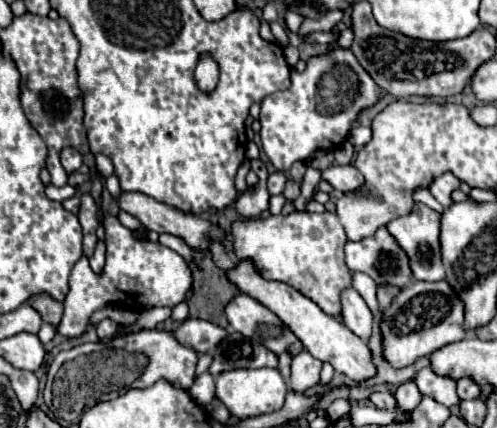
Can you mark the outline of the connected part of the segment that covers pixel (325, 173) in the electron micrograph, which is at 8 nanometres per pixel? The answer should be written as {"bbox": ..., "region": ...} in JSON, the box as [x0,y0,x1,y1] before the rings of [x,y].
{"bbox":[322,164,364,192],"region":[[[332,164],[332,166],[324,168],[322,170],[322,180],[332,184],[332,188],[340,190],[340,192],[358,190],[364,184],[364,176],[352,164],[348,164],[348,166]]]}

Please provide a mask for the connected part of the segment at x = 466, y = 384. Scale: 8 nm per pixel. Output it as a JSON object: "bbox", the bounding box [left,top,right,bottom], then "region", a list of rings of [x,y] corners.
{"bbox":[456,378,480,400],"region":[[[462,378],[456,384],[458,384],[458,396],[460,396],[460,400],[480,398],[480,386],[476,386],[476,382],[472,382],[470,378]]]}

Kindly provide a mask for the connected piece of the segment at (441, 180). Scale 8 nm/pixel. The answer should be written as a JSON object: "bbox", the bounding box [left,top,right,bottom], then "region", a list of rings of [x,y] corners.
{"bbox":[430,174,460,208],"region":[[[442,174],[442,176],[438,176],[434,182],[432,182],[432,186],[430,186],[430,192],[432,192],[432,196],[444,206],[444,208],[448,208],[448,206],[452,206],[454,202],[452,202],[452,192],[454,190],[458,190],[460,188],[460,180],[454,176],[454,174]]]}

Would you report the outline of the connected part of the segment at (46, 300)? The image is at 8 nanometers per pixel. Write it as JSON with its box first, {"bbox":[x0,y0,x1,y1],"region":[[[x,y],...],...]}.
{"bbox":[28,294,62,326],"region":[[[34,294],[34,296],[28,298],[28,304],[42,316],[44,322],[48,322],[52,326],[60,324],[62,310],[56,310],[56,308],[62,308],[62,304],[52,300],[52,296],[48,296],[48,294]]]}

